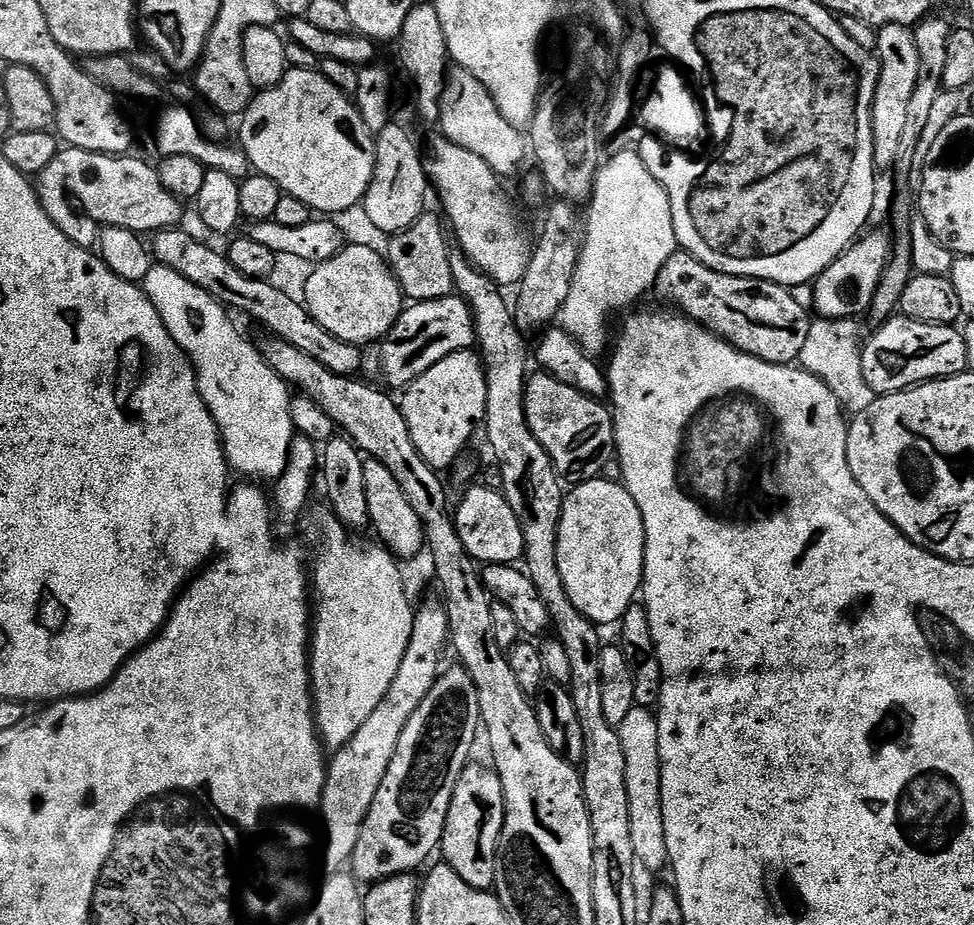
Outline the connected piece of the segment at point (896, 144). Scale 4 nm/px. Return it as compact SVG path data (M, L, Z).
M887 24L879 29L876 38L875 55L878 57L880 77L878 86L874 90L874 102L872 103L872 133L874 134L874 162L877 169L895 169L898 149L902 146L902 133L906 127L910 97L914 95L914 86L920 77L920 55L916 45L916 34L912 28L903 28L901 24Z

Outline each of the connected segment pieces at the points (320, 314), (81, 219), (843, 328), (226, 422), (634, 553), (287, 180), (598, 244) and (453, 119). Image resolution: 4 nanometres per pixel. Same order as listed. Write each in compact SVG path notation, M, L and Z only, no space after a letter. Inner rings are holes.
M351 244L341 248L338 254L324 260L311 271L313 273L306 280L302 300L311 317L334 338L357 346L375 345L398 322L406 307L406 297L387 259L381 253L379 256L368 244Z
M65 147L56 157L54 162L50 162L50 166L46 166L46 170L42 170L38 177L38 195L40 204L46 210L46 214L54 222L54 226L58 226L58 230L62 230L62 234L66 234L66 238L70 238L70 242L74 242L79 248L91 249L93 245L99 241L100 233L106 228L125 228L137 234L155 234L164 229L175 229L180 219L184 216L185 205L174 194L170 194L170 190L166 190L166 186L162 186L162 178L159 171L155 167L152 168L144 160L135 160L132 154L123 156L107 156L104 152L91 152L90 150L78 150L77 148Z
M815 319L802 346L799 365L804 371L815 374L838 398L841 407L852 416L868 412L877 398L862 371L862 336L855 319Z
M157 262L146 274L142 287L174 342L188 355L196 372L198 390L220 427L229 467L252 480L280 479L296 437L289 385L267 364L261 349L232 325L229 309L206 289Z
M597 478L577 483L573 488L576 489L573 492L571 489L565 495L562 518L558 526L558 570L562 570L562 582L566 586L566 594L570 594L570 602L574 602L574 606L578 606L578 610L582 610L585 618L597 626L605 626L604 624L616 626L624 619L629 606L637 603L638 593L641 591L644 582L644 519L634 502L634 498L628 493L623 483Z
M292 66L282 82L273 88L257 91L244 112L240 124L239 147L248 155L249 165L259 175L270 178L285 196L298 198L316 214L348 212L363 201L376 165L376 136L367 129L353 97L344 93L319 70L308 66Z
M639 151L620 152L599 169L586 209L580 264L558 324L587 352L597 354L610 344L608 319L623 308L635 309L636 303L656 288L662 266L678 251L678 245L668 192L646 170Z
M452 66L448 69L448 75L444 81L444 98L441 105L441 116L439 127L442 126L442 134L450 142L470 150L470 154L478 154L482 162L486 162L501 177L507 178L516 172L516 167L523 162L524 148L508 136L500 140L500 128L502 129L502 117L496 105L488 96L486 86L470 74L470 70L459 66ZM475 96L481 96L484 100L475 100Z

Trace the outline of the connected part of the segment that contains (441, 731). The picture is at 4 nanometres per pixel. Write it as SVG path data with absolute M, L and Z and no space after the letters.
M462 666L455 667L449 672L448 669L441 671L430 694L426 694L426 699L422 701L422 706L414 710L414 718L406 722L402 738L398 738L398 750L390 762L390 770L386 770L386 778L382 778L378 794L374 794L374 806L370 806L370 814L366 814L362 834L358 834L358 846L354 846L350 868L357 881L379 882L388 880L391 876L415 873L415 868L432 851L440 848L446 814L450 810L450 798L454 798L454 786L458 786L462 770L470 763L468 755L476 744L476 732L478 736L482 728L478 690L468 671Z

